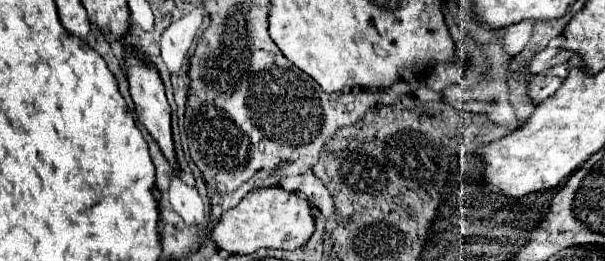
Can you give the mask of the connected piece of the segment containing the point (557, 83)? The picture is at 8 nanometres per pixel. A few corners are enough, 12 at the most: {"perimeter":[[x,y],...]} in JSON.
{"perimeter":[[568,64],[532,76],[526,98],[532,104],[546,100],[566,80]]}

